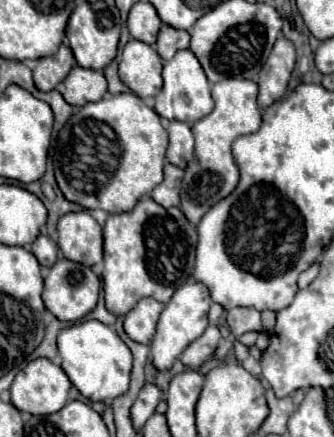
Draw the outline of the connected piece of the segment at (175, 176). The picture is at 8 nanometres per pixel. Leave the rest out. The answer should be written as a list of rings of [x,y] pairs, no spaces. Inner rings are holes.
[[[165,164],[165,178],[159,186],[153,188],[151,192],[151,198],[165,206],[165,208],[171,208],[171,206],[179,206],[179,192],[181,192],[181,180],[183,180],[183,170],[173,166],[173,164]]]

